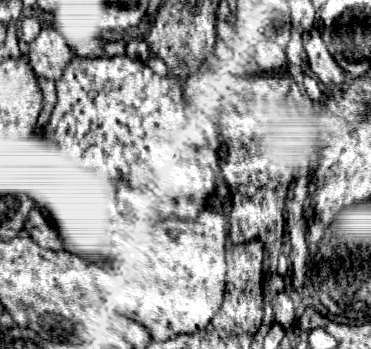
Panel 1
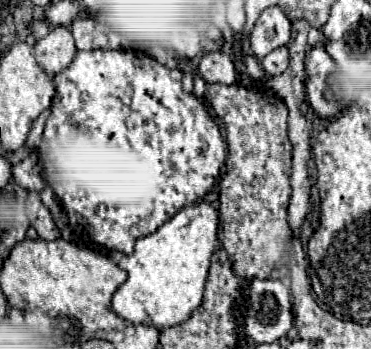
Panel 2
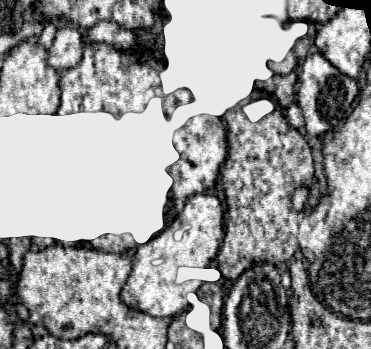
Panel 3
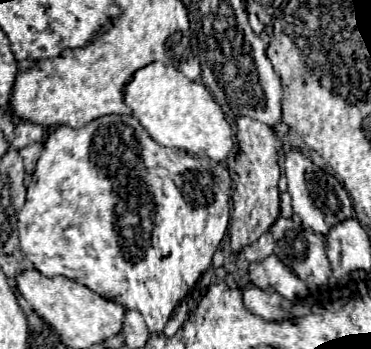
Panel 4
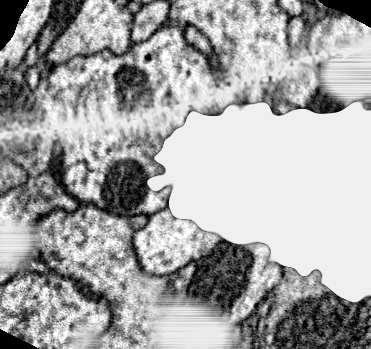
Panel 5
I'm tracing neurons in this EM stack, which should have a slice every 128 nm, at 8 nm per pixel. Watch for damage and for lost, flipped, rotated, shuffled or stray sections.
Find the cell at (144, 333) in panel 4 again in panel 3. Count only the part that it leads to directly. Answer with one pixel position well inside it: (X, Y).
(67, 53)

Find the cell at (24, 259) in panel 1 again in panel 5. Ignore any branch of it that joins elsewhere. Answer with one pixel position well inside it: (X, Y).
(91, 247)

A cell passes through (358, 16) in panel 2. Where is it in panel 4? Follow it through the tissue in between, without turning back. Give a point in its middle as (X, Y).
(348, 242)

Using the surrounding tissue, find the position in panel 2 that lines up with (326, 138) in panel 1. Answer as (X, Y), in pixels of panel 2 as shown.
(318, 155)

